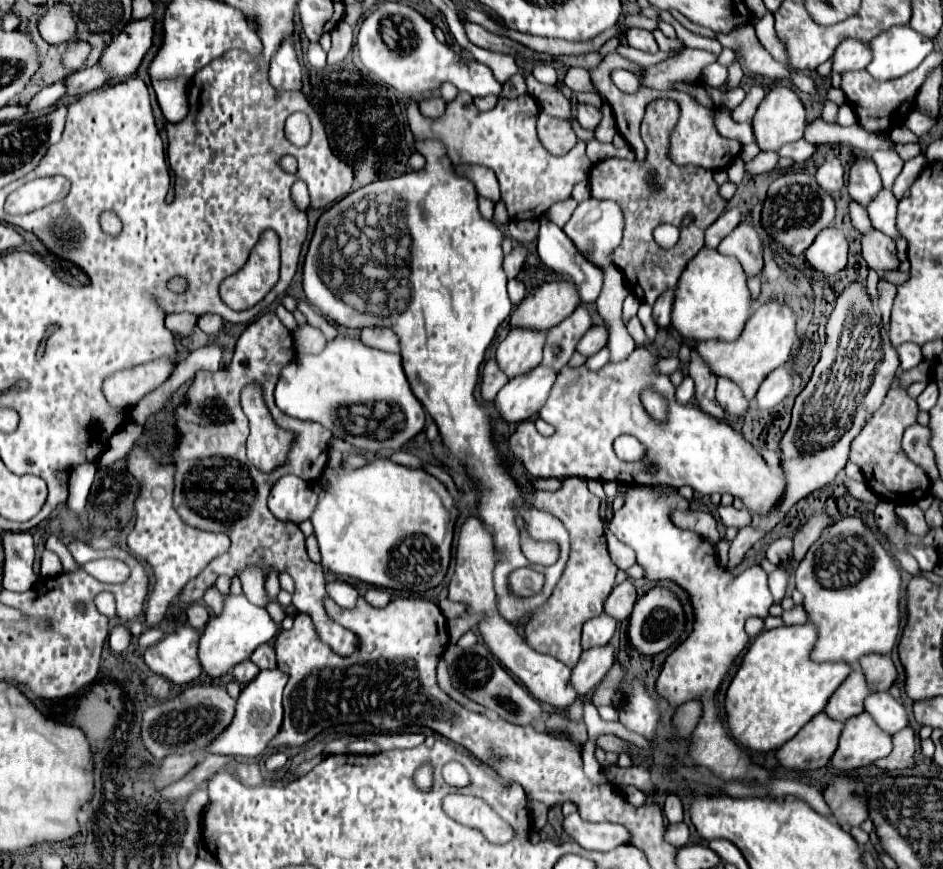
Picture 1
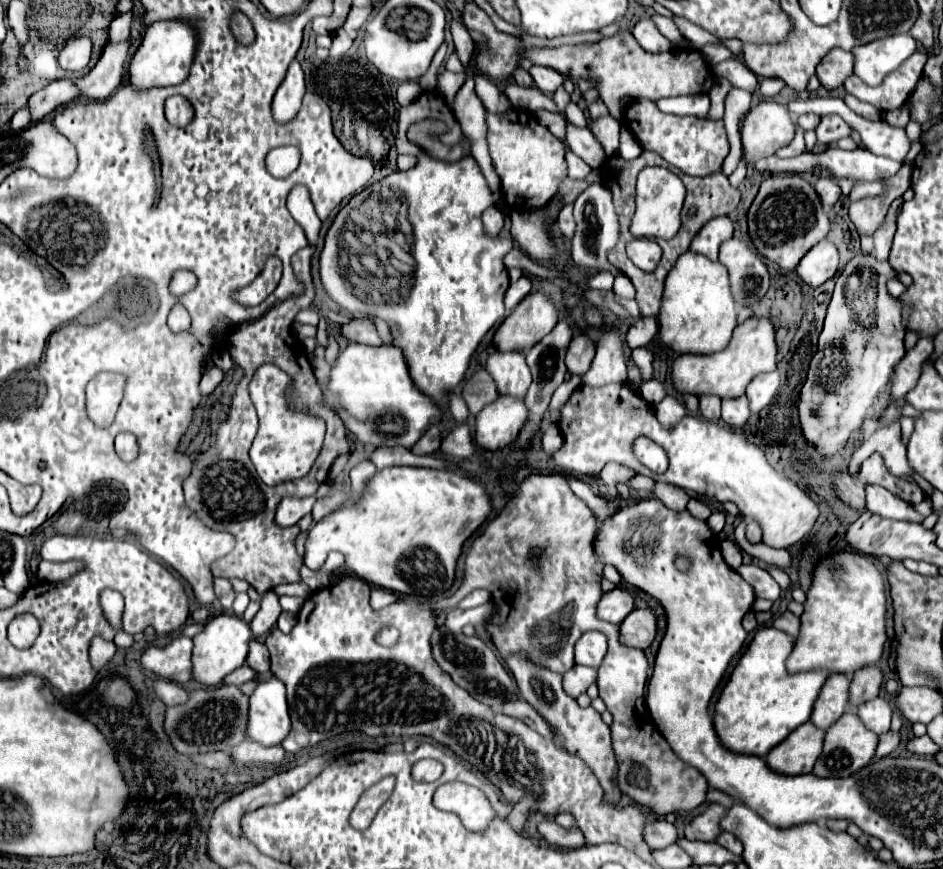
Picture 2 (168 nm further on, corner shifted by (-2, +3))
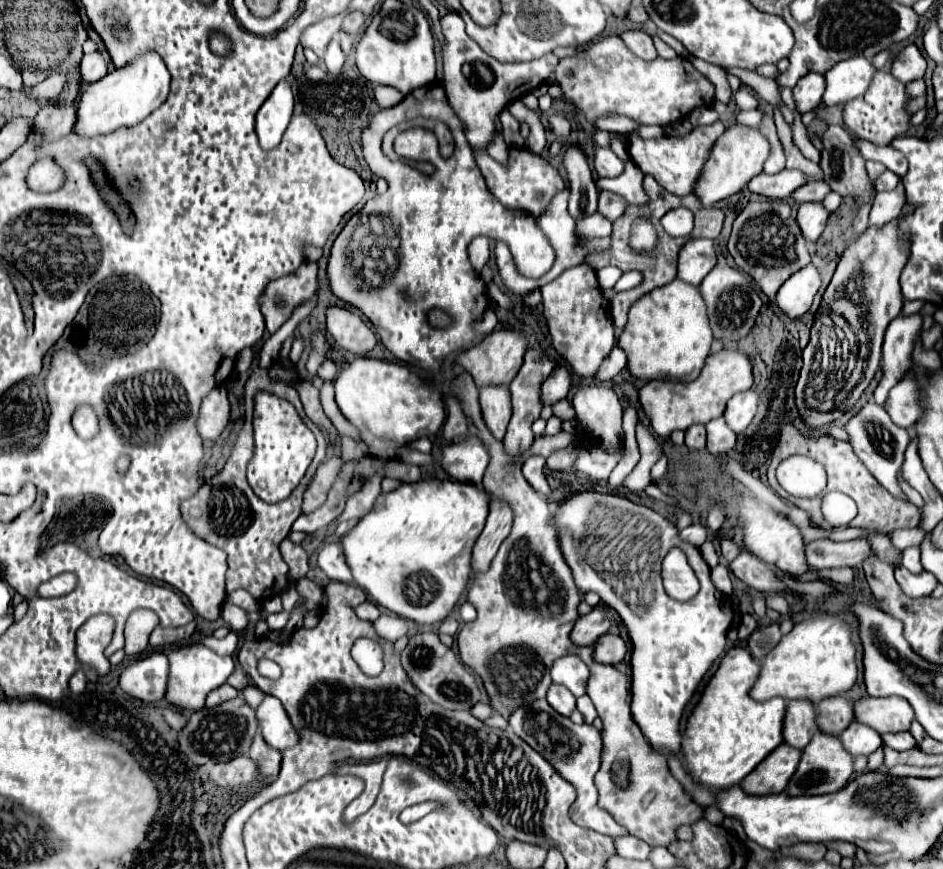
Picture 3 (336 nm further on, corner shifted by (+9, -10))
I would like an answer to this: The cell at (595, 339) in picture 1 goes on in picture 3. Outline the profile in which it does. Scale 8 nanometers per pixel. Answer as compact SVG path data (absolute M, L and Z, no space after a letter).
M559 366L549 374L549 378L541 384L541 402L543 406L551 406L567 396L571 388L571 374L567 368Z

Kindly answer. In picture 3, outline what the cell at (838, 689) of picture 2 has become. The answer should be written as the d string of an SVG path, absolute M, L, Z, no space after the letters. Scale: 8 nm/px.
M787 702L783 718L783 742L803 750L817 732L815 706L811 702Z

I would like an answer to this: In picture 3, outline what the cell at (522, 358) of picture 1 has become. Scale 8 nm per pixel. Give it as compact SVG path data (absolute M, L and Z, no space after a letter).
M507 386L479 388L479 404L481 404L481 414L483 414L487 428L497 440L503 440L509 418L511 418L509 388Z

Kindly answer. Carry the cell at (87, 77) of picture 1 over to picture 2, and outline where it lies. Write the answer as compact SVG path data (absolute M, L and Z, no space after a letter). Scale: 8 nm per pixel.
M68 77L68 79L58 79L52 81L48 87L44 87L42 91L34 93L28 101L30 109L32 109L32 121L42 121L46 119L52 111L56 111L60 105L68 105L72 101L78 99L78 87L76 87L76 79Z

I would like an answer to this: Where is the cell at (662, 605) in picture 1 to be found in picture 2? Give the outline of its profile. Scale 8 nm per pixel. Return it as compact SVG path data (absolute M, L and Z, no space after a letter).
M652 607L634 609L620 625L620 641L628 647L648 649L658 635L658 615Z

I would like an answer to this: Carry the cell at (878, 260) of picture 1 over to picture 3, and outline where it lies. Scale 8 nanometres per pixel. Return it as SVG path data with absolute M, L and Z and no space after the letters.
M827 126L827 130L821 136L823 142L823 150L821 150L821 170L825 174L825 182L831 186L831 190L835 190L841 196L855 196L859 200L859 204L863 204L865 200L873 200L871 196L871 182L867 178L865 169L865 161L861 154L855 148L855 140L841 128L841 126Z

